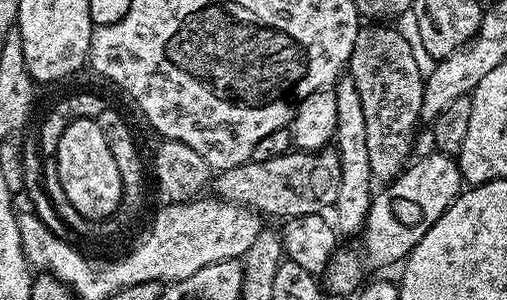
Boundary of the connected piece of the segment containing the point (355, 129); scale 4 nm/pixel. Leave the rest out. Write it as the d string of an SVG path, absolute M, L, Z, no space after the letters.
M341 75L334 85L334 91L338 102L334 148L340 154L340 185L334 205L334 223L341 233L359 233L368 221L368 211L374 195L370 154L366 154L366 118L362 115L362 98L358 95L358 86L354 86L351 75Z

